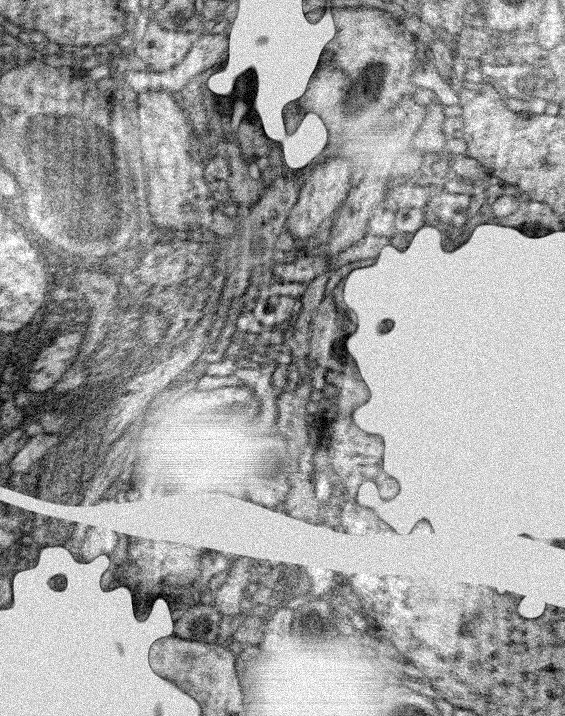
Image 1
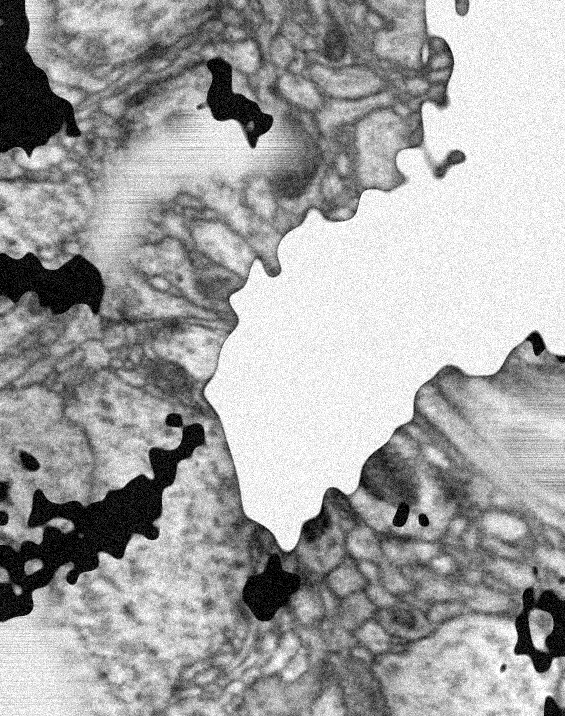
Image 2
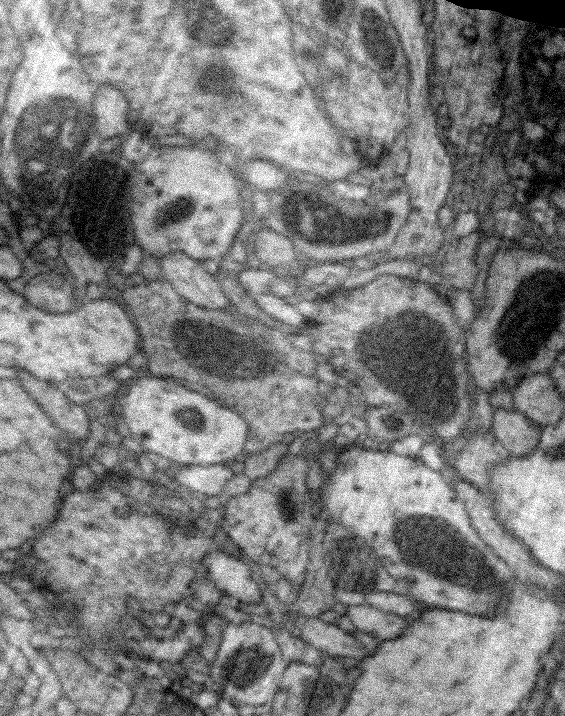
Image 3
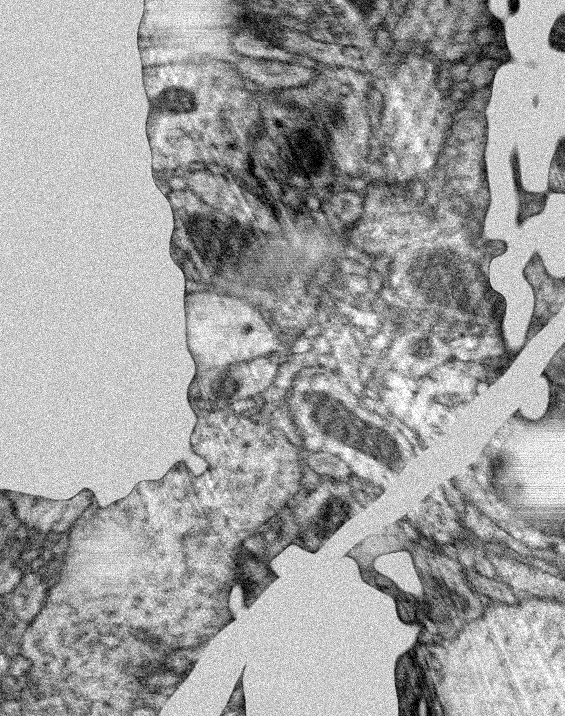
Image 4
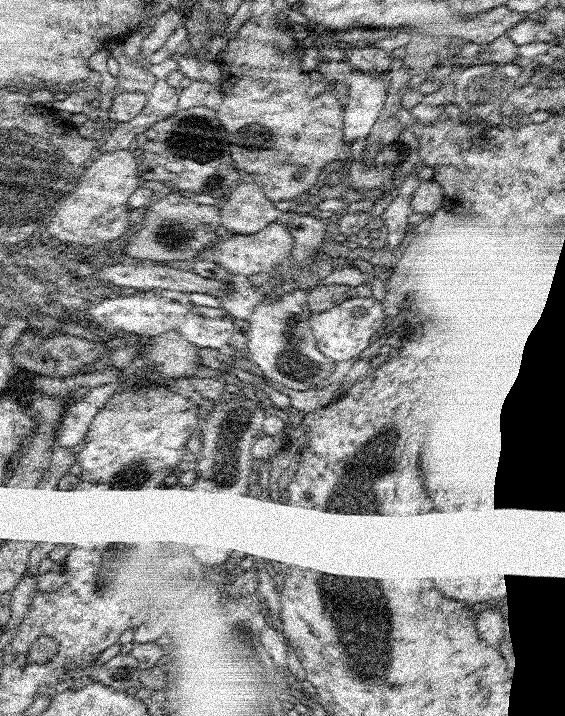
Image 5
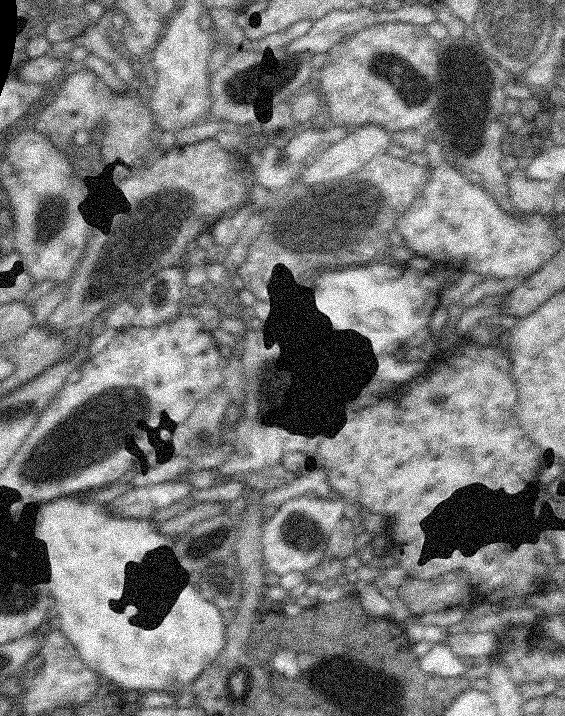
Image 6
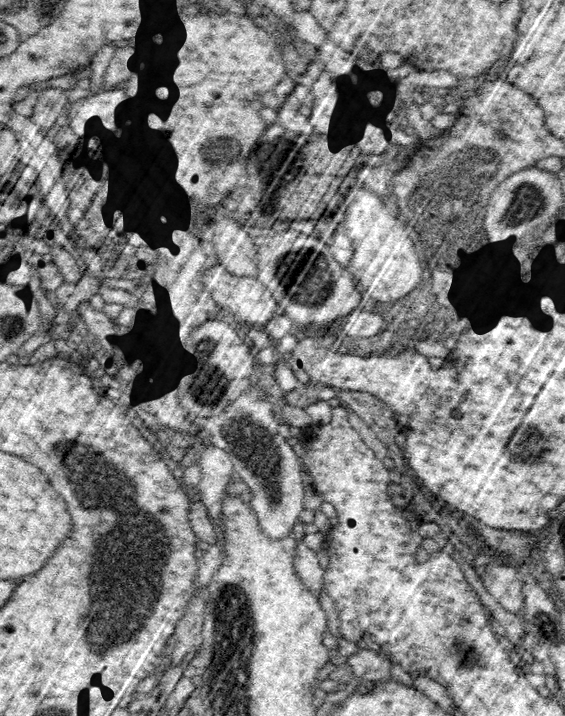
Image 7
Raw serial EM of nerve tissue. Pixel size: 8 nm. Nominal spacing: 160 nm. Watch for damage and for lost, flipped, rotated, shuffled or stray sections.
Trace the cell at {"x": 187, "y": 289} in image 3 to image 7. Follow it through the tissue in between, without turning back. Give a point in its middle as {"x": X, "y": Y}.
{"x": 246, "y": 297}

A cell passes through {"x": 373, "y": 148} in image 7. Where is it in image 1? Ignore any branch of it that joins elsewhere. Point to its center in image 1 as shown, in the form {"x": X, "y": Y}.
{"x": 158, "y": 50}

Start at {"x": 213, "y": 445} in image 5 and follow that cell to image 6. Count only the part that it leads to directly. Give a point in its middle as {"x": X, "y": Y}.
{"x": 296, "y": 537}

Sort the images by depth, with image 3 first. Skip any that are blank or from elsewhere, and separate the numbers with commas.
3, 6, 4, 2, 1, 5, 7

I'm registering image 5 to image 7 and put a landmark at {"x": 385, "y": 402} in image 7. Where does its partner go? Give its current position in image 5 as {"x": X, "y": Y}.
{"x": 80, "y": 349}

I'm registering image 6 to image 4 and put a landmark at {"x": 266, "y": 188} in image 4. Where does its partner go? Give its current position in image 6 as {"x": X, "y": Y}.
{"x": 308, "y": 148}

